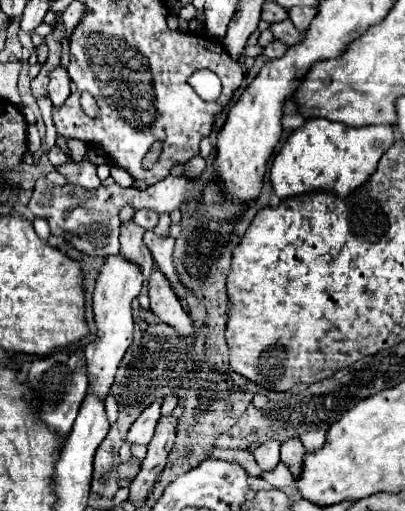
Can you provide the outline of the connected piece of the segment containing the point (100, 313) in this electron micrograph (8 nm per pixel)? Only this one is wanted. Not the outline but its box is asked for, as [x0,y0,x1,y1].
[84,255,142,401]

